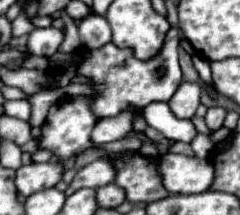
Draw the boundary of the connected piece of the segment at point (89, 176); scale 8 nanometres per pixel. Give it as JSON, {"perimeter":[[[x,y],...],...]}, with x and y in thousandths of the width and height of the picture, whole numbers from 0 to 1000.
{"perimeter":[[[408,735],[317,800],[300,856],[275,874],[275,912],[308,902],[333,874],[417,874],[475,837],[475,772],[450,735]]]}

